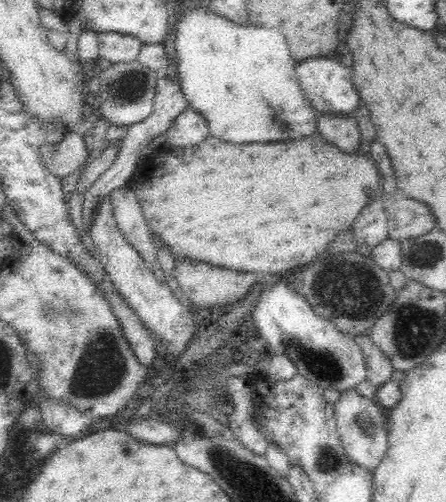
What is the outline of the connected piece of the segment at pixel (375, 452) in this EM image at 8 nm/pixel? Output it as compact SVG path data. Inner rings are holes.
M355 389L343 393L342 399L334 405L336 429L349 461L373 474L388 449L388 427L385 427L385 416L380 405L375 399L362 398Z

